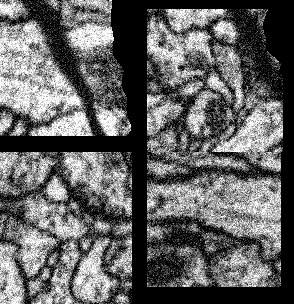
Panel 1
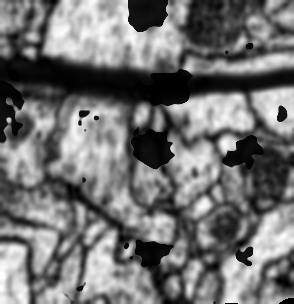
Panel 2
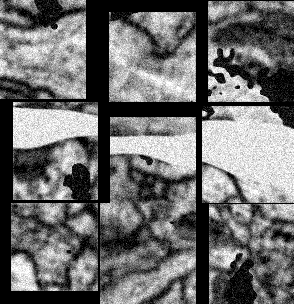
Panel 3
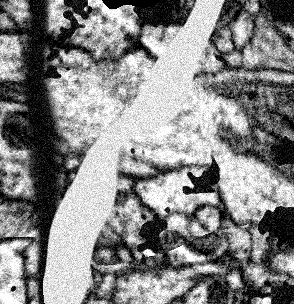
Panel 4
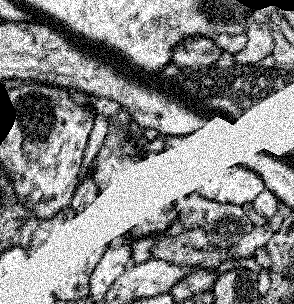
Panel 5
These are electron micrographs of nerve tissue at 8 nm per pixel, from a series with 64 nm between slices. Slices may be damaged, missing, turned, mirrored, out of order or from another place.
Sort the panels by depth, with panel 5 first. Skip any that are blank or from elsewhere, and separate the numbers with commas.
5, 3, 4, 1, 2

